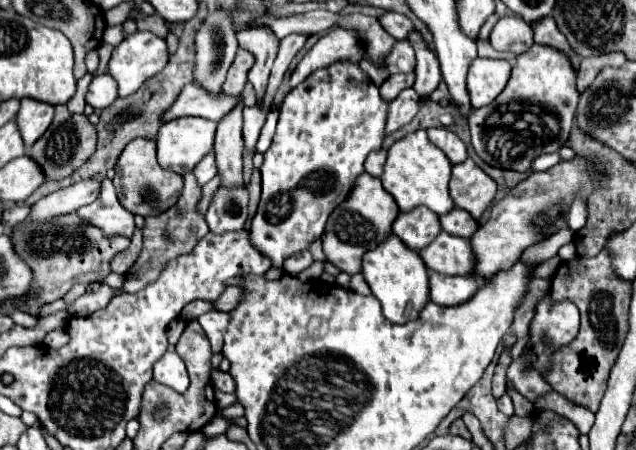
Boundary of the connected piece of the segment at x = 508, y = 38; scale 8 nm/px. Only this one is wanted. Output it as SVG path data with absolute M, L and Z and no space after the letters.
M520 16L500 18L490 34L490 44L494 50L524 54L534 46L534 32Z

